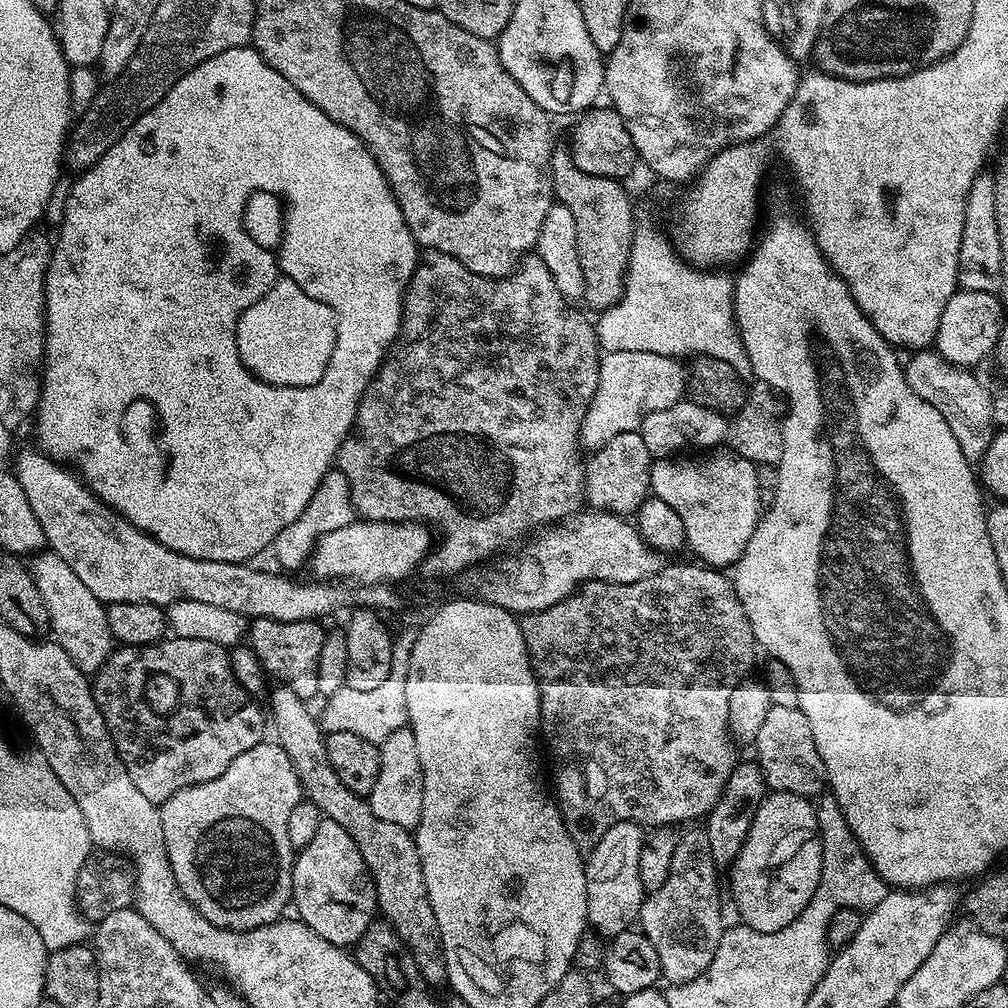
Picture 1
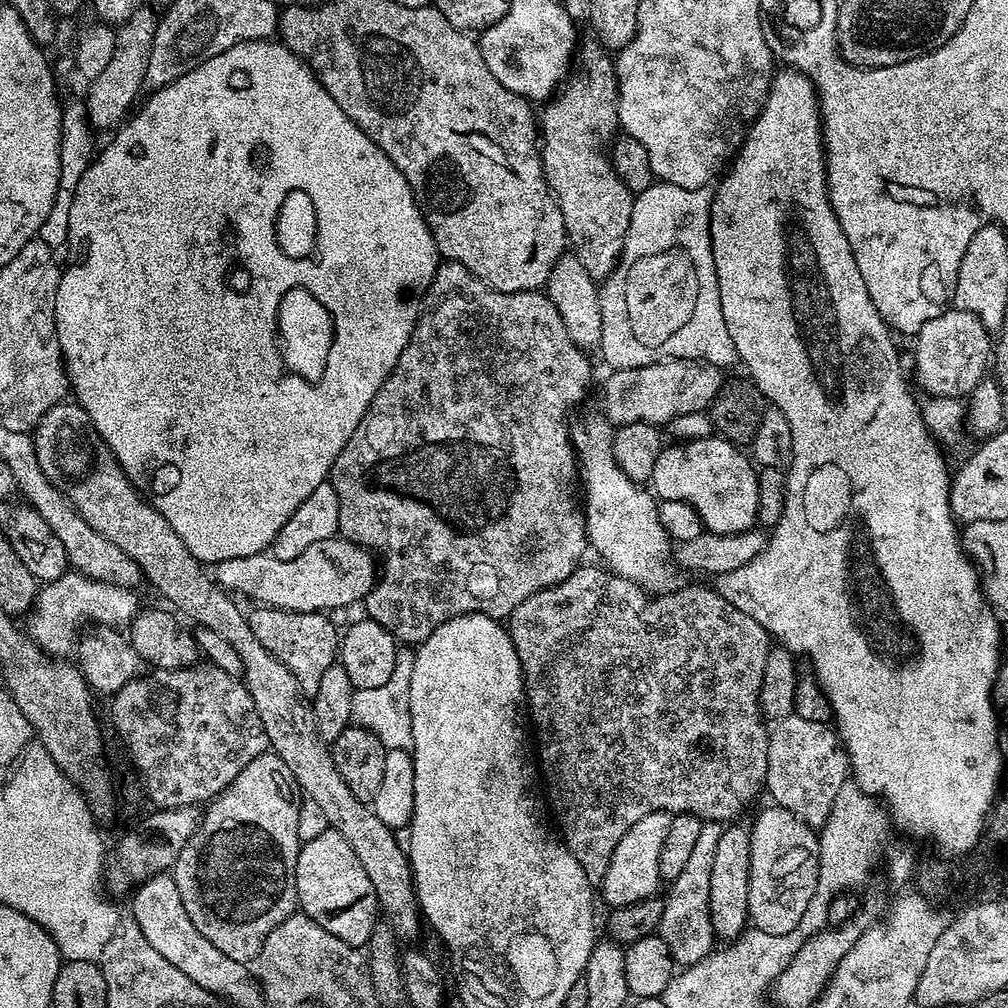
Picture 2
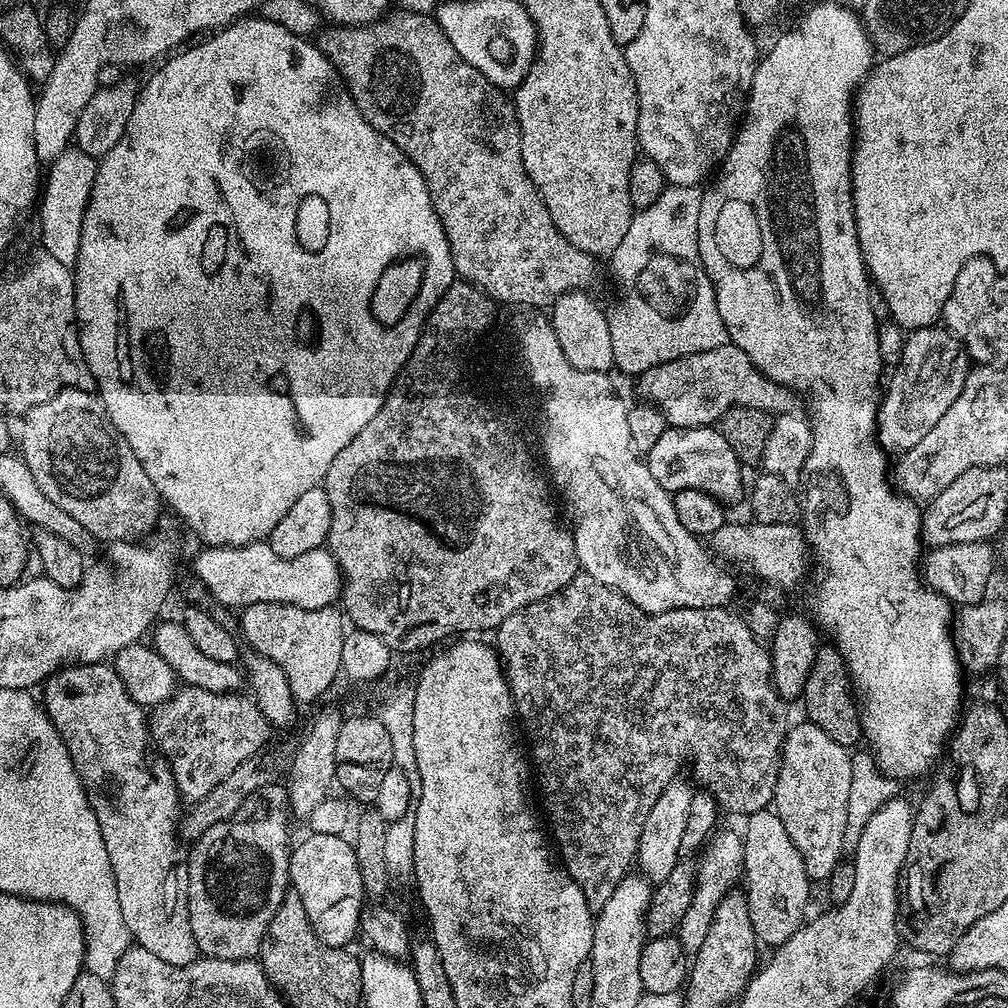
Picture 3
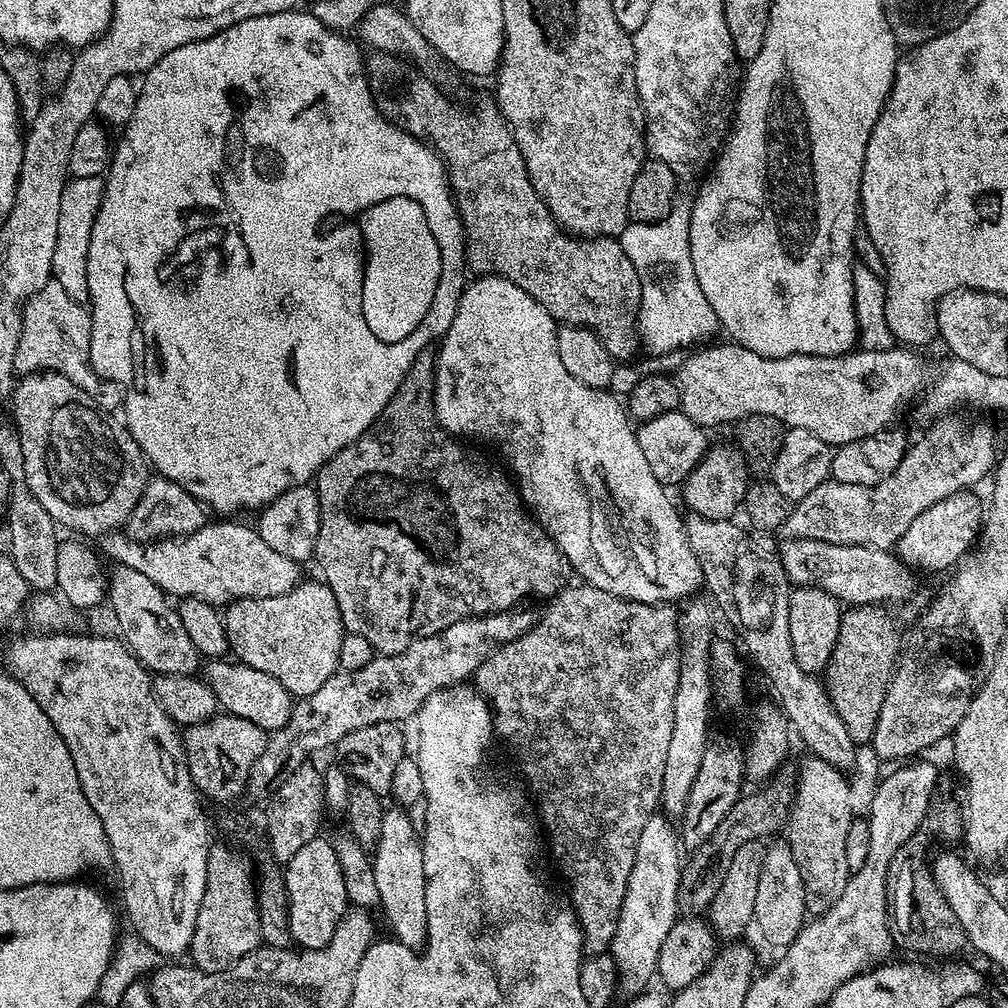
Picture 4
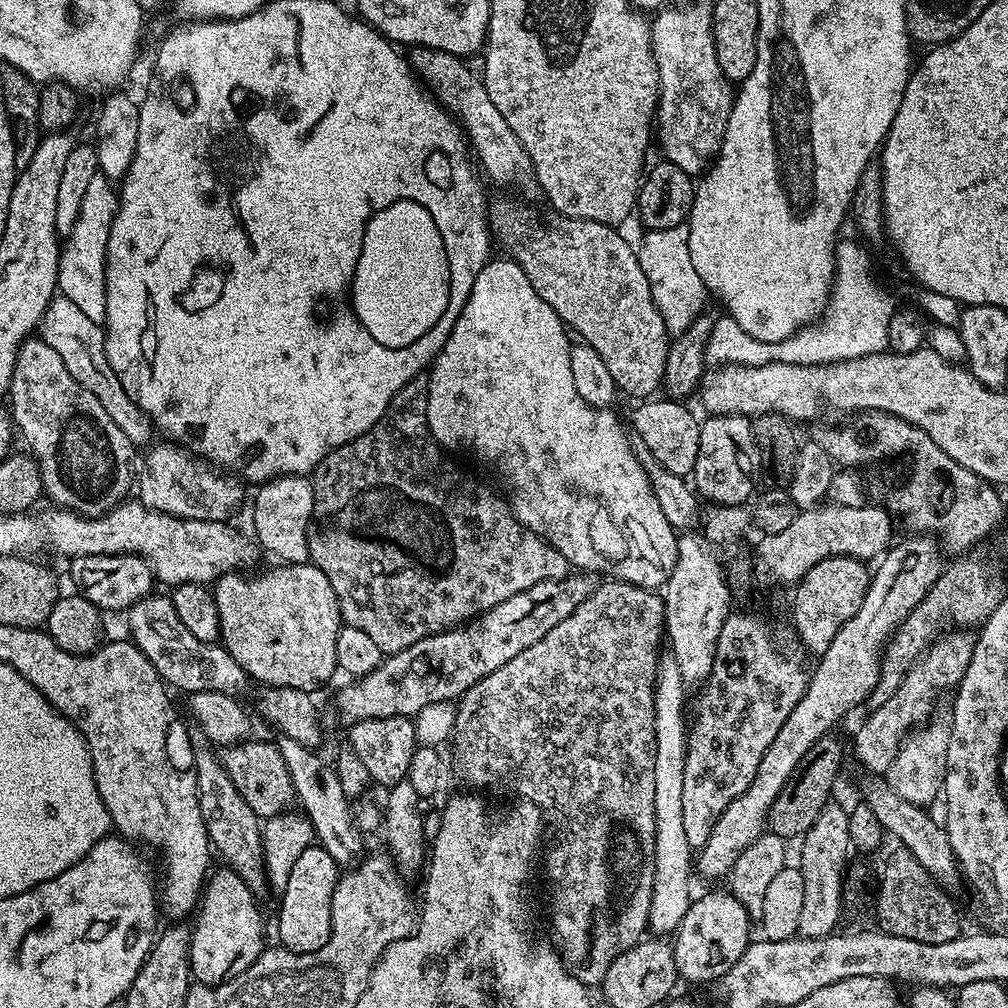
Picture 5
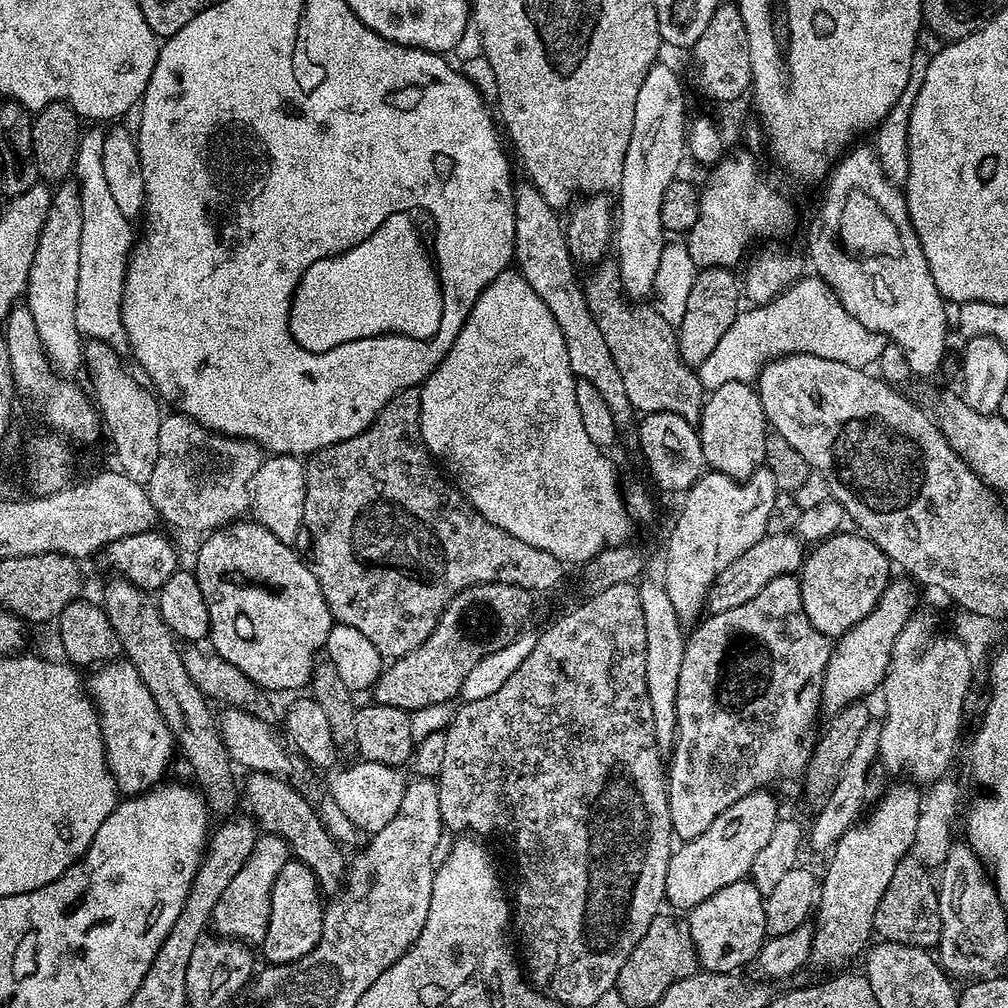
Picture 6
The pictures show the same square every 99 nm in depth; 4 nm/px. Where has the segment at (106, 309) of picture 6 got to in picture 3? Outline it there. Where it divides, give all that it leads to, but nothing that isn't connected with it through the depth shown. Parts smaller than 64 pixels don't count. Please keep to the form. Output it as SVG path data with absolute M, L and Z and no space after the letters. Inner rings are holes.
M70 146L51 163L42 186L40 208L40 240L42 251L50 254L62 266L75 269L78 246L82 242L82 218L90 202L90 190L94 190L97 157L86 154L81 148Z

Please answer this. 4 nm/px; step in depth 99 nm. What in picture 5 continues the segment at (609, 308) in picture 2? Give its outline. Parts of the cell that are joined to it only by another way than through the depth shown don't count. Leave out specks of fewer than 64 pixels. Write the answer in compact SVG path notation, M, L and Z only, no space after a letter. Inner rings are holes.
M687 223L679 224L666 230L648 230L643 233L644 241L638 244L640 265L650 282L650 294L654 298L654 306L662 314L669 333L685 332L693 319L701 315L706 297L704 280L698 278L697 261L690 258Z

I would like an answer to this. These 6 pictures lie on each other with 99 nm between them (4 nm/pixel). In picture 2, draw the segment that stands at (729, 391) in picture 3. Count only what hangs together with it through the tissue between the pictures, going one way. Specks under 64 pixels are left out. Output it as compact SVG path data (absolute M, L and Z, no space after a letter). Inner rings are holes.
M657 360L650 366L618 368L611 375L612 377L604 384L603 415L612 426L634 422L646 422L657 426L671 425L672 420L682 414L694 414L711 409L713 398L720 393L726 383L725 373L713 364L704 363L703 360Z

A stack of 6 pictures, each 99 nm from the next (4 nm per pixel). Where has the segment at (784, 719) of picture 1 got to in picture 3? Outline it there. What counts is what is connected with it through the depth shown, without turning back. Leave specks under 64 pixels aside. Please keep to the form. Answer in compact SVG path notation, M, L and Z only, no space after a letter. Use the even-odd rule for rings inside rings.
M793 723L784 739L772 804L776 815L782 818L782 826L786 826L786 834L790 834L802 854L809 881L827 882L842 860L840 851L846 848L846 806L850 802L853 753L834 742L818 725L803 723Z

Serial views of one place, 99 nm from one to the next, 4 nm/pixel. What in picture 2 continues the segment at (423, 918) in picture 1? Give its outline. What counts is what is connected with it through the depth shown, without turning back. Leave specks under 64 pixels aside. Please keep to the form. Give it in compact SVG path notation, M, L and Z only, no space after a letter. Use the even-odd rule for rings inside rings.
M61 402L54 405L36 425L34 439L42 474L46 474L49 482L76 507L78 514L82 514L82 518L86 518L86 522L90 522L94 530L98 530L104 538L110 538L114 546L118 546L125 552L138 565L146 580L149 580L169 600L167 603L177 613L185 612L193 620L193 625L214 630L214 634L226 638L226 642L230 642L230 646L238 650L244 671L242 679L248 688L250 698L254 698L254 710L258 710L258 718L262 718L269 749L275 752L278 758L282 758L286 766L290 766L290 774L294 774L297 789L307 799L316 803L325 812L329 825L338 834L342 834L346 842L350 842L350 850L354 850L358 862L362 862L362 870L370 874L370 882L374 886L379 911L390 922L399 939L404 942L415 941L412 939L419 934L420 924L422 928L422 913L420 904L416 900L416 887L412 881L412 867L408 865L405 845L401 841L399 844L396 841L397 833L393 828L386 826L386 822L382 822L382 818L378 818L378 814L374 814L371 807L356 797L354 790L350 790L346 782L342 782L342 774L338 774L338 766L334 766L332 749L321 736L316 725L316 715L312 713L311 703L298 686L294 674L290 674L290 670L286 670L286 666L282 666L282 662L278 662L278 658L274 658L274 654L270 654L270 650L266 650L266 646L258 642L254 630L250 630L247 615L243 611L240 613L239 606L232 601L235 599L221 588L209 573L208 576L204 573L207 572L205 565L196 560L194 554L190 554L190 550L182 542L182 538L178 538L178 534L170 530L170 522L166 522L166 518L162 518L162 514L158 514L153 504L145 500L142 493L132 485L112 451L106 446L104 439L96 433L96 428L90 422L84 408L75 402Z

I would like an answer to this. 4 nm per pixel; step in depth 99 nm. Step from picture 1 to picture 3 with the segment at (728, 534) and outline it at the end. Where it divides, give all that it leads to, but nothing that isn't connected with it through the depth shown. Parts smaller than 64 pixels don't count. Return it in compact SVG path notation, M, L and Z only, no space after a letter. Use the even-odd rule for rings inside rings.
M668 427L650 446L646 453L646 463L650 474L667 492L673 494L682 490L702 490L710 494L715 500L729 502L736 500L746 488L740 460L734 454L730 442L715 427L707 428L674 428Z

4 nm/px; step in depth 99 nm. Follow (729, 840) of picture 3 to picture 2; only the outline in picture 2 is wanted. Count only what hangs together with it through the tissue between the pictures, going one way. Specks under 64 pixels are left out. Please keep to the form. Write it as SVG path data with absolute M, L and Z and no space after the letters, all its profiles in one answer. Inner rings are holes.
M704 822L690 858L678 878L671 881L668 897L663 897L661 920L658 935L666 942L673 961L677 965L697 964L714 951L714 937L710 922L710 869L714 866L714 849L718 846L721 825Z

